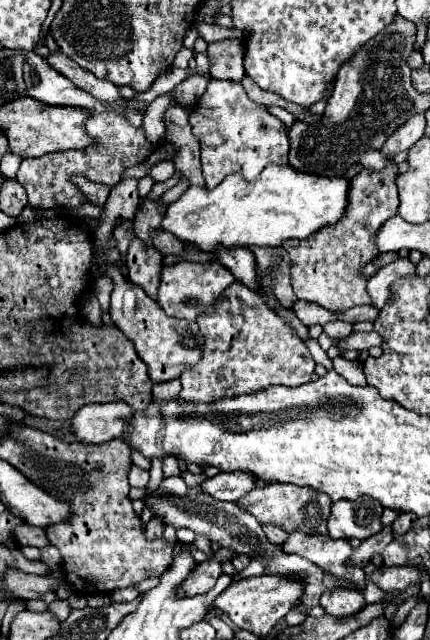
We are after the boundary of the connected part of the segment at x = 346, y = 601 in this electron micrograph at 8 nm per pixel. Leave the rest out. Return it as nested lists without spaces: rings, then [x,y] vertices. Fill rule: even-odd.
[[[332,588],[328,592],[322,594],[320,598],[320,606],[330,614],[330,616],[336,616],[336,618],[342,618],[342,616],[352,616],[356,614],[362,606],[364,606],[364,596],[354,590],[354,588]]]

